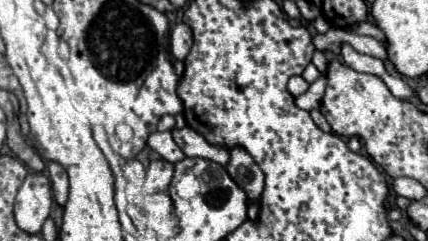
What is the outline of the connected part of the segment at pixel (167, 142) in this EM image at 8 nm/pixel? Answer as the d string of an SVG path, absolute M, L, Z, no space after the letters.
M163 131L163 133L151 133L149 135L149 141L147 141L147 145L151 147L151 149L155 149L165 161L171 161L171 163L177 163L177 161L181 161L185 155L183 155L183 151L177 147L177 143L173 141L173 135L171 135L171 131Z

